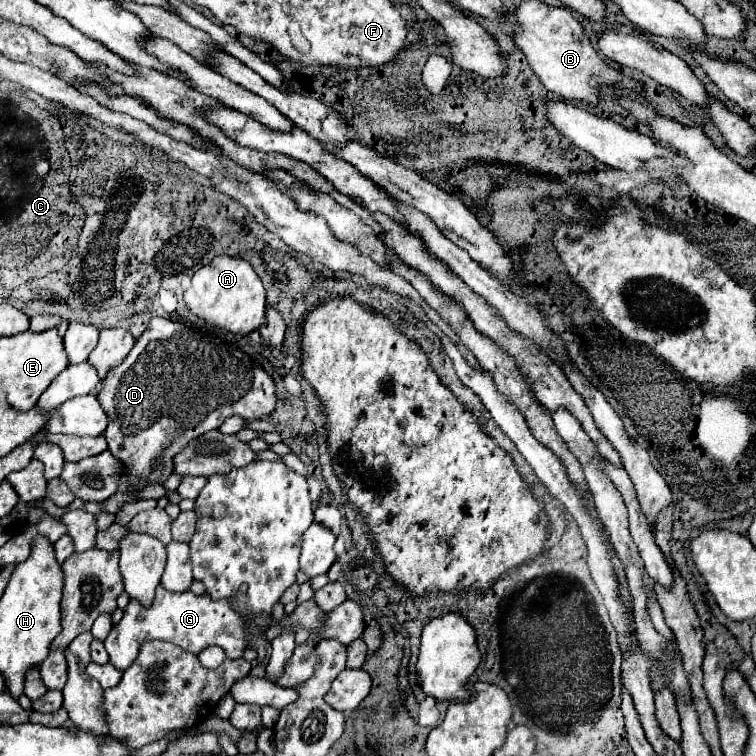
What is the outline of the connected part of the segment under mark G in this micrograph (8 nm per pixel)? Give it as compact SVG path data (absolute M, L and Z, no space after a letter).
M158 585L154 603L150 607L142 607L136 601L128 603L128 607L124 609L122 621L112 627L110 635L104 641L104 647L110 655L110 663L120 671L132 665L142 643L154 641L154 639L174 643L180 649L196 655L210 645L218 645L224 649L228 659L238 659L242 657L244 649L250 645L250 635L254 627L256 627L254 617L236 613L230 601L212 601L212 597L194 595L192 591L170 593L162 585Z

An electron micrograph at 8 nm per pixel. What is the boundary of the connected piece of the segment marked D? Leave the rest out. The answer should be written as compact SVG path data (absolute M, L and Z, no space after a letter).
M152 317L148 329L140 335L126 359L106 373L96 397L108 415L108 427L104 433L108 451L124 465L118 493L108 497L102 507L102 511L110 515L116 515L124 503L134 503L134 493L146 485L162 485L172 475L176 453L180 453L188 441L218 429L224 419L232 415L240 415L248 421L262 419L276 409L278 401L274 379L250 355L244 355L240 349L214 345L196 327L164 317Z

